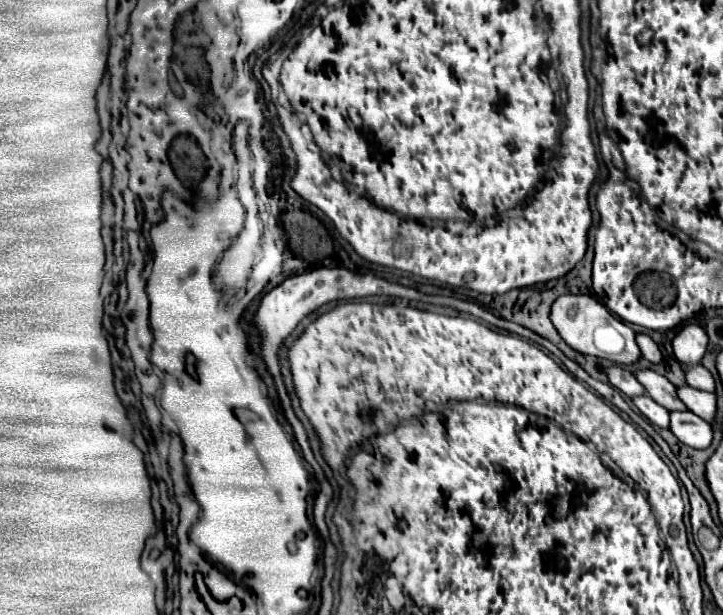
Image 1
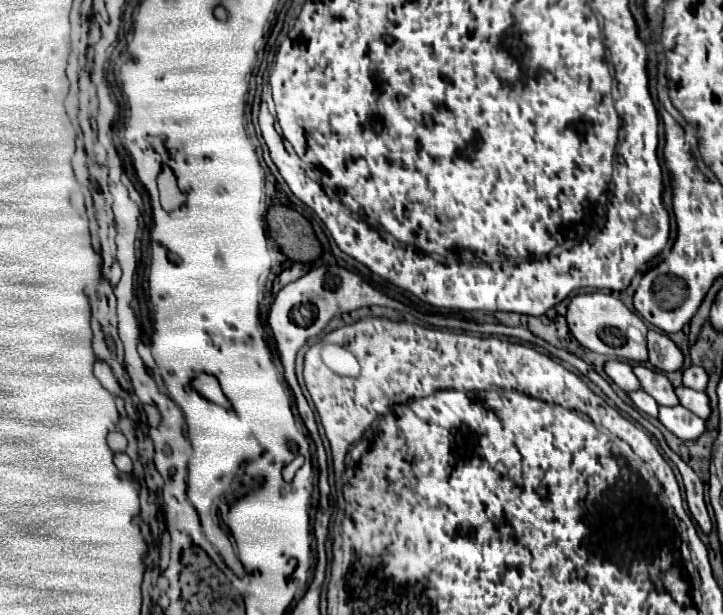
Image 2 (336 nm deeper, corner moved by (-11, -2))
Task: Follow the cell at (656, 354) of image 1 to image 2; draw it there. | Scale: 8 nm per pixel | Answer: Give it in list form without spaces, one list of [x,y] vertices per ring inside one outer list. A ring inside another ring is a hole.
[[[648,331],[648,361],[660,371],[682,369],[682,351],[678,345],[660,331]]]

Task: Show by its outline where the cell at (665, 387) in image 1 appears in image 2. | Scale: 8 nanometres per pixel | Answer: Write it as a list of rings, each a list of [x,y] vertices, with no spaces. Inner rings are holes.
[[[636,365],[634,375],[640,379],[642,389],[648,395],[652,395],[658,405],[666,405],[666,407],[676,407],[678,405],[678,397],[674,393],[674,387],[662,371],[650,369],[650,367],[644,367],[644,365]]]

